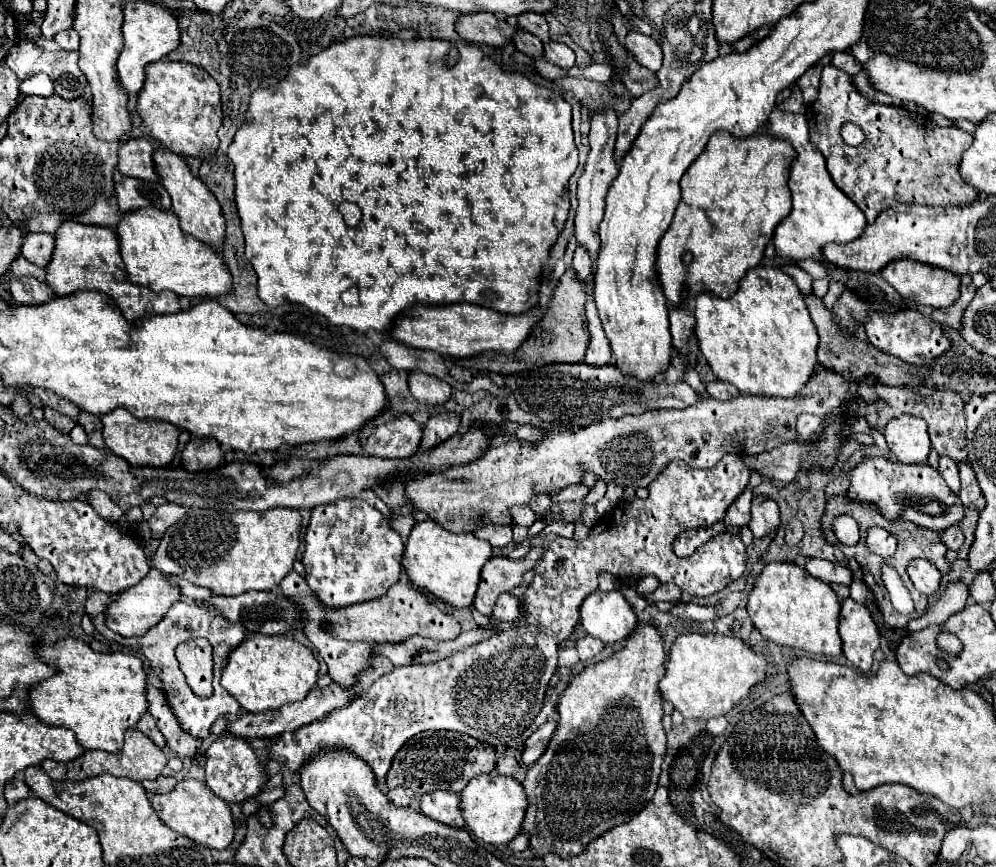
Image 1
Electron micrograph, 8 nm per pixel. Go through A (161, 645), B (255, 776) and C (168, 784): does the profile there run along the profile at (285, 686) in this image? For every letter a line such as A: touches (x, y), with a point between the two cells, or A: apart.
A: touches (228, 655)
B: apart
C: apart

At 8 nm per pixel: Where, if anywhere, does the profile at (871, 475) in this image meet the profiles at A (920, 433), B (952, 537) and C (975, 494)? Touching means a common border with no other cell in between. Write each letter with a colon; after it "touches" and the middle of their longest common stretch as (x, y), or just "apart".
A: touches (907, 463)
B: touches (949, 526)
C: touches (960, 500)

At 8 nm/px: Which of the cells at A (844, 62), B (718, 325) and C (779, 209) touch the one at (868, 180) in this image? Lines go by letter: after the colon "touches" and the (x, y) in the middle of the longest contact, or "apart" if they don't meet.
A: touches (841, 69)
B: apart
C: apart

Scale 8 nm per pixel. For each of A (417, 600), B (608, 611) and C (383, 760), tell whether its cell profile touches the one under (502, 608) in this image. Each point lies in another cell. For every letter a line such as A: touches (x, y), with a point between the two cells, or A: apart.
A: apart
B: apart
C: touches (520, 607)

